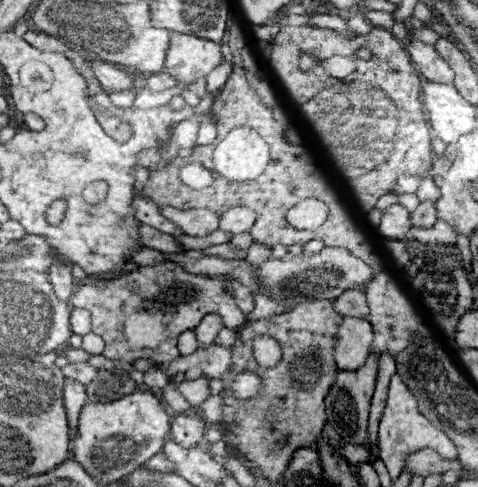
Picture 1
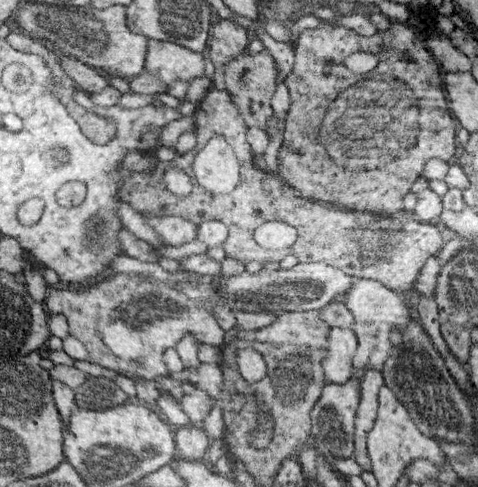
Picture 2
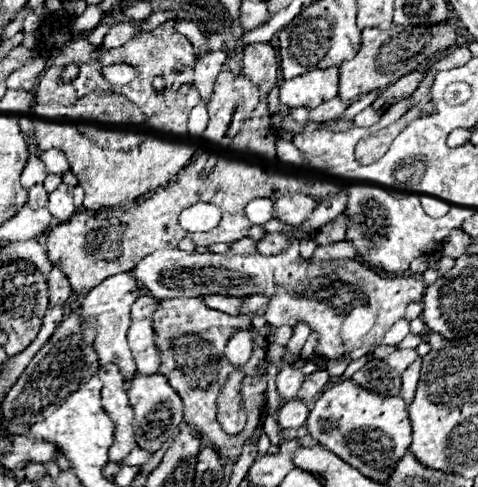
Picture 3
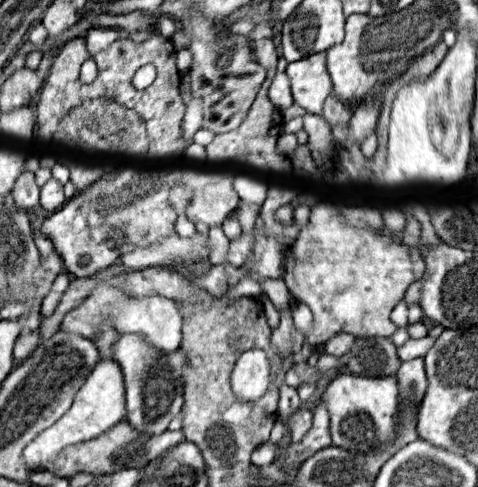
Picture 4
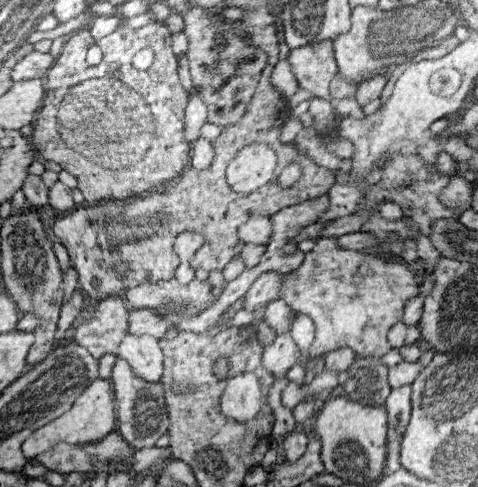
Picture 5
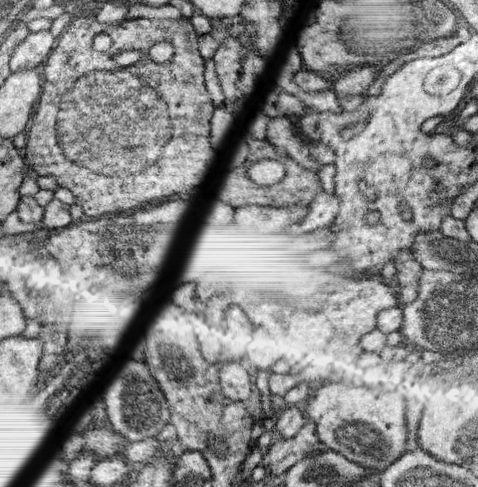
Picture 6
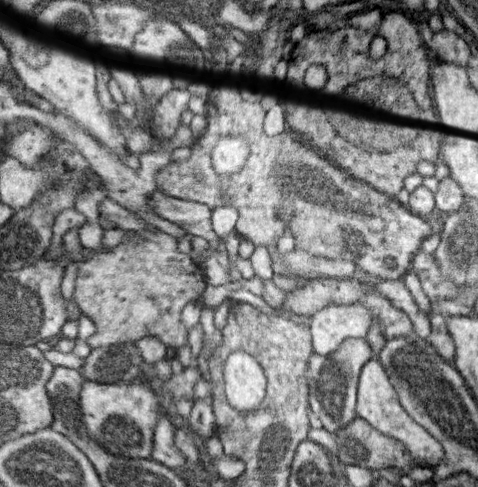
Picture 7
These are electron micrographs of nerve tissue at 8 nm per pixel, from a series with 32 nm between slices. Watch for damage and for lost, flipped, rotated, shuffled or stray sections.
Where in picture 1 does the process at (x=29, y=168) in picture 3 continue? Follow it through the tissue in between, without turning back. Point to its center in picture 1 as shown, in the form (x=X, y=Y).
(x=428, y=190)

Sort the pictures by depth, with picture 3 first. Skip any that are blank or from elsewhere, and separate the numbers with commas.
3, 2, 1, 6, 5, 4, 7

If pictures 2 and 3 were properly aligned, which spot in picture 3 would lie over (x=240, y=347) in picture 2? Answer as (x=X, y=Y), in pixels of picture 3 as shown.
(x=248, y=329)

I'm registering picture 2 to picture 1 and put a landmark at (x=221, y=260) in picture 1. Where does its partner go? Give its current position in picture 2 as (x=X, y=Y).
(x=195, y=274)

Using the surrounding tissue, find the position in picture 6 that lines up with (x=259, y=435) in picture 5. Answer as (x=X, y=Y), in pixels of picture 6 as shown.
(x=256, y=417)

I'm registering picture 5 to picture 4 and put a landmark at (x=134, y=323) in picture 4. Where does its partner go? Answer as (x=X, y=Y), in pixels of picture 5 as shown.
(x=126, y=351)

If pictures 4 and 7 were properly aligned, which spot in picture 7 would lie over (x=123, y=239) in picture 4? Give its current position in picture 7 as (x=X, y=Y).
(x=348, y=246)

